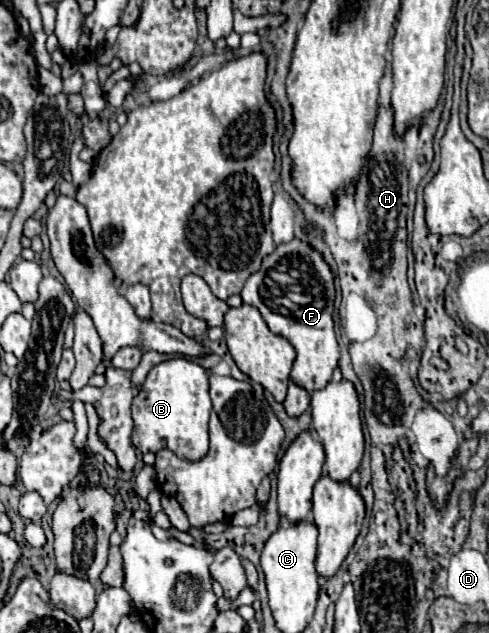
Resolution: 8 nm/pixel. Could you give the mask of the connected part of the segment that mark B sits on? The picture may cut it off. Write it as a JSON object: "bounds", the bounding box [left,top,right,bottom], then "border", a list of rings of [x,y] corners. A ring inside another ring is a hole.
{"bounds":[132,358,212,460],"border":[[[174,358],[154,366],[132,400],[132,444],[142,452],[172,450],[178,458],[200,460],[208,452],[208,418],[212,412],[208,396],[208,374],[202,366]]]}

